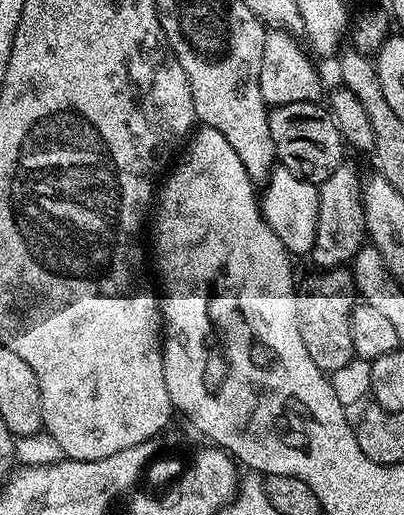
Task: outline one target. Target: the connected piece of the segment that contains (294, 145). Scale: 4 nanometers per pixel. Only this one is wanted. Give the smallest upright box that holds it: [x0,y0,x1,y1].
[269,102,346,185]

